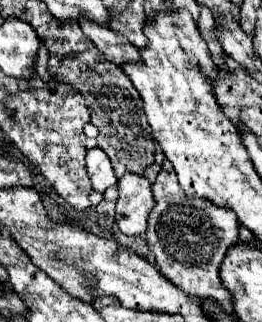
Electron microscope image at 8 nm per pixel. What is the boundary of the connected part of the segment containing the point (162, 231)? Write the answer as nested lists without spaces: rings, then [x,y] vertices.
[[[160,171],[152,185],[156,207],[150,213],[146,241],[154,251],[156,263],[176,287],[200,299],[214,299],[220,305],[230,305],[230,291],[224,289],[218,269],[226,251],[238,241],[238,219],[230,209],[218,207],[208,199],[192,199],[184,193],[176,173]]]

